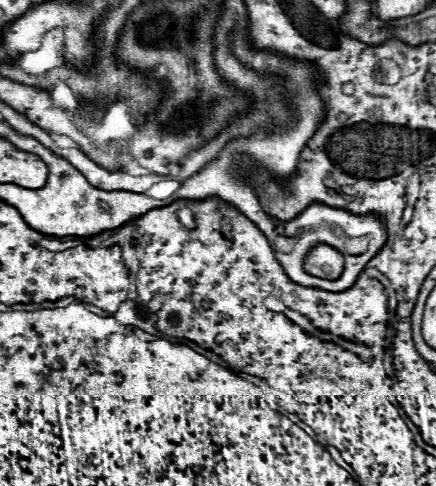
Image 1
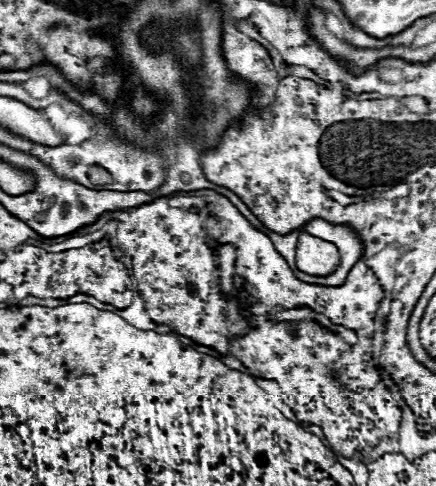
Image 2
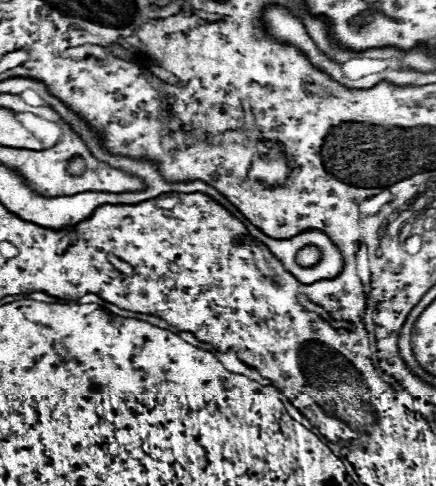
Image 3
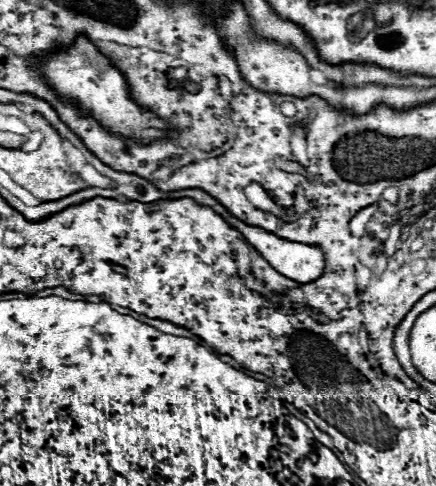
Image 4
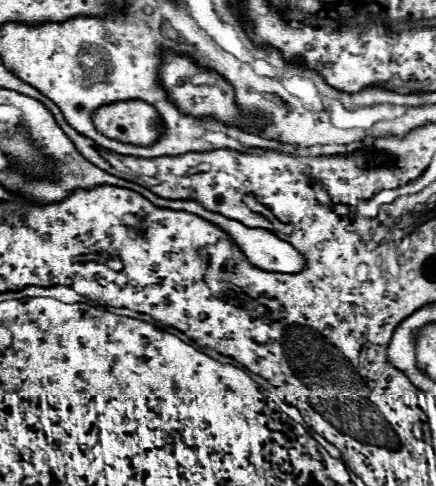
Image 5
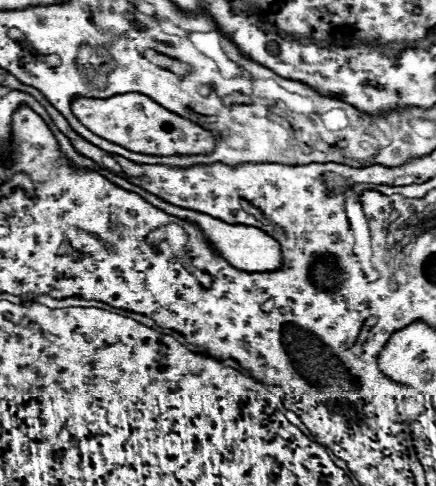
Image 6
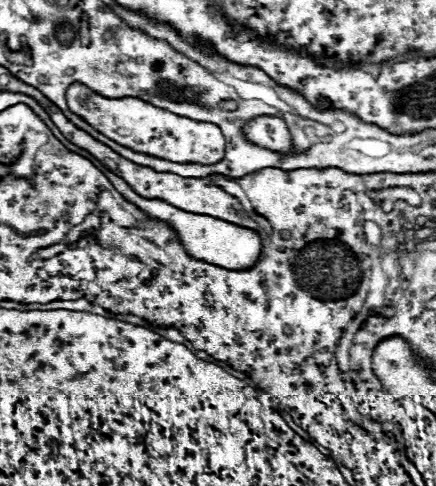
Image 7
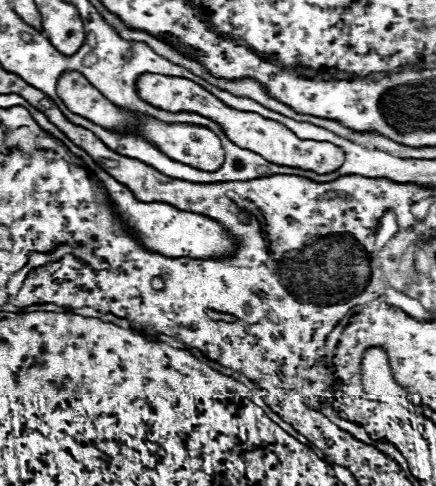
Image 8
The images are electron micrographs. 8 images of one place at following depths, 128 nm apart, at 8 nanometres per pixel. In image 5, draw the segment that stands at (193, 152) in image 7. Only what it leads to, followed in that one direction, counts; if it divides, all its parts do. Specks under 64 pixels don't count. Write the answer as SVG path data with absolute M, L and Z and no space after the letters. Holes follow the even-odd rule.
M142 100L104 106L94 114L94 124L108 138L140 146L154 144L162 130L156 110Z

